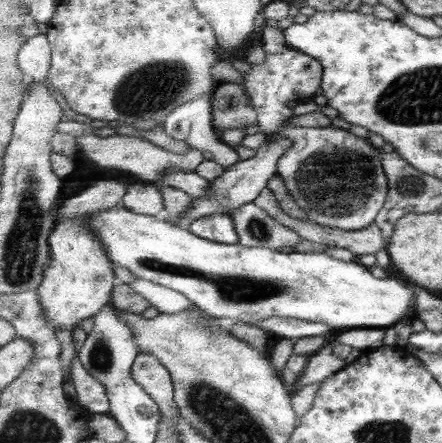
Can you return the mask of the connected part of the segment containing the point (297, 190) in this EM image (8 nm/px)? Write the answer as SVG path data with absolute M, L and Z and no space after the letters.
M287 124L279 132L290 138L292 145L282 152L278 160L278 175L296 204L304 210L309 221L348 231L363 230L376 222L387 202L390 186L383 166L384 153L369 143L368 139L355 136L349 129L307 128Z

